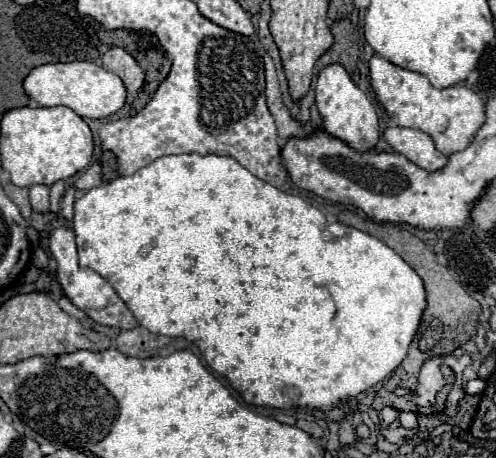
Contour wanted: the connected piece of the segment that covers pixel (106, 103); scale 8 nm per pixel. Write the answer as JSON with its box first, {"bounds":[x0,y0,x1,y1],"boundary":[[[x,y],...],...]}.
{"bounds":[24,61,126,119],"boundary":[[[72,61],[72,63],[46,63],[34,67],[24,79],[24,91],[42,107],[66,105],[80,117],[104,119],[122,109],[126,103],[126,87],[118,75],[106,71],[92,61]]]}

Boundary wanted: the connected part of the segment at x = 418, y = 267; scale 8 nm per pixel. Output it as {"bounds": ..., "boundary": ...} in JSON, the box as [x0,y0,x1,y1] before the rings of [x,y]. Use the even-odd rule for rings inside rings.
{"bounds":[338,211,480,357],"boundary":[[[342,211],[338,215],[338,221],[346,223],[346,225],[352,225],[352,227],[360,227],[364,231],[368,231],[370,235],[378,237],[380,241],[384,241],[388,247],[392,247],[424,281],[424,287],[426,287],[426,309],[424,309],[424,315],[422,319],[432,319],[432,317],[438,317],[444,325],[444,331],[442,331],[442,339],[438,341],[438,345],[434,345],[430,349],[432,357],[440,357],[440,355],[446,355],[446,353],[452,353],[456,347],[460,347],[462,343],[470,341],[474,335],[476,335],[476,327],[478,327],[478,315],[480,315],[480,303],[468,295],[468,291],[452,279],[452,275],[438,265],[436,261],[436,255],[434,251],[422,243],[416,235],[412,235],[408,229],[404,229],[402,225],[392,225],[392,223],[374,223],[374,221],[368,221],[368,219],[362,219],[356,211]]]}

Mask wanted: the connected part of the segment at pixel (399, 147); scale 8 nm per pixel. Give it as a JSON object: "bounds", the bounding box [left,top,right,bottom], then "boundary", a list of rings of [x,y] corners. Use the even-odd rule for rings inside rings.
{"bounds":[384,127,448,171],"boundary":[[[390,127],[384,131],[384,139],[394,151],[402,153],[406,159],[426,171],[438,171],[448,161],[448,157],[436,149],[432,137],[424,131],[410,127]]]}

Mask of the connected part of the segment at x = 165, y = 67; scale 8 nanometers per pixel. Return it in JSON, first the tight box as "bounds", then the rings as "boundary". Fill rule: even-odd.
{"bounds":[98,27,170,113],"boundary":[[[100,27],[98,37],[106,45],[124,47],[140,63],[140,67],[144,69],[144,73],[146,73],[144,87],[142,87],[140,95],[132,101],[132,111],[134,113],[140,111],[152,99],[158,85],[166,79],[166,75],[170,71],[170,61],[164,55],[162,45],[148,31],[126,31],[126,29],[106,31],[106,29]]]}

